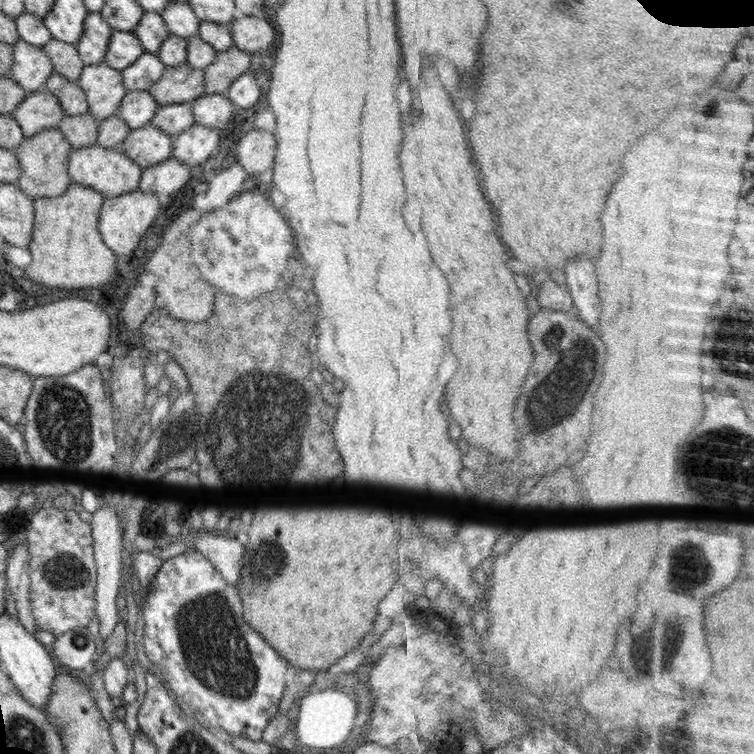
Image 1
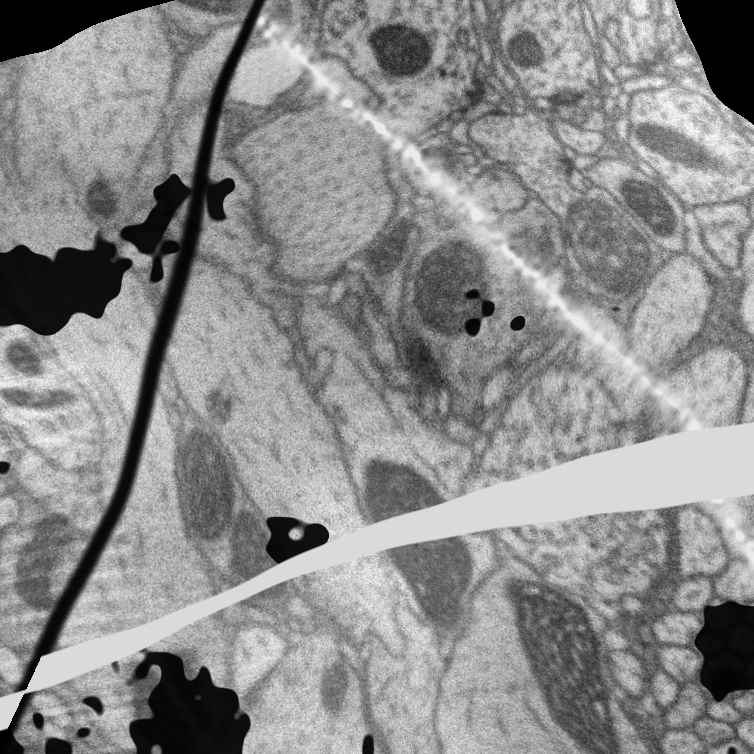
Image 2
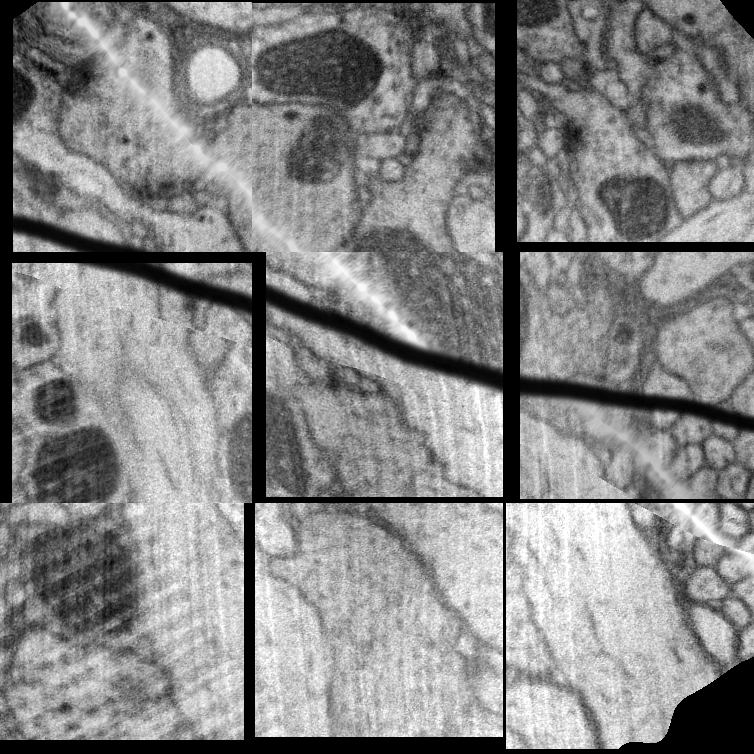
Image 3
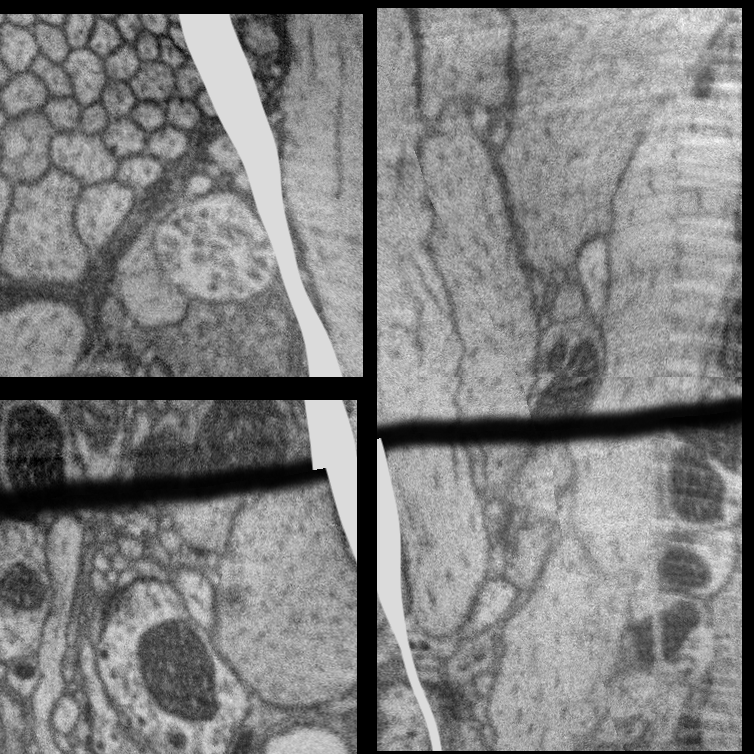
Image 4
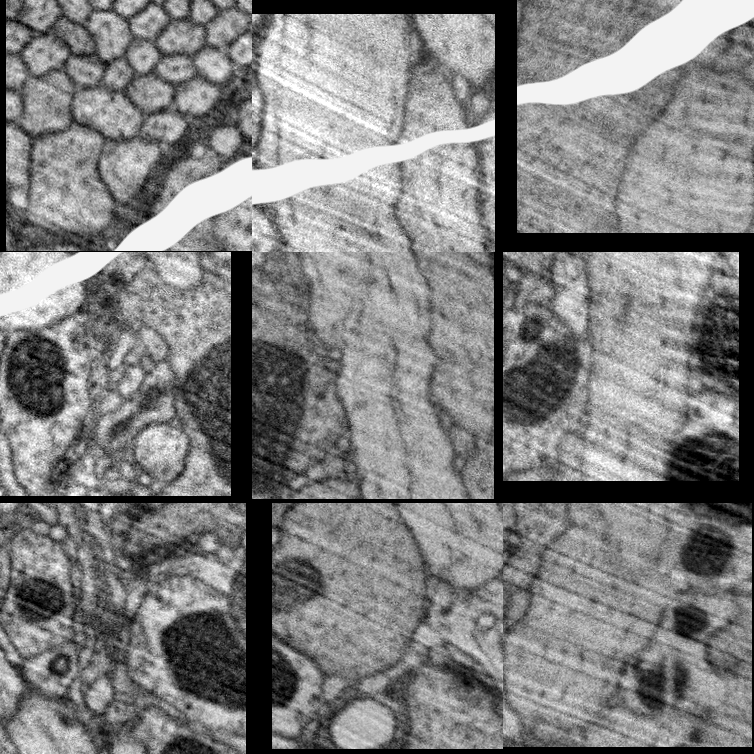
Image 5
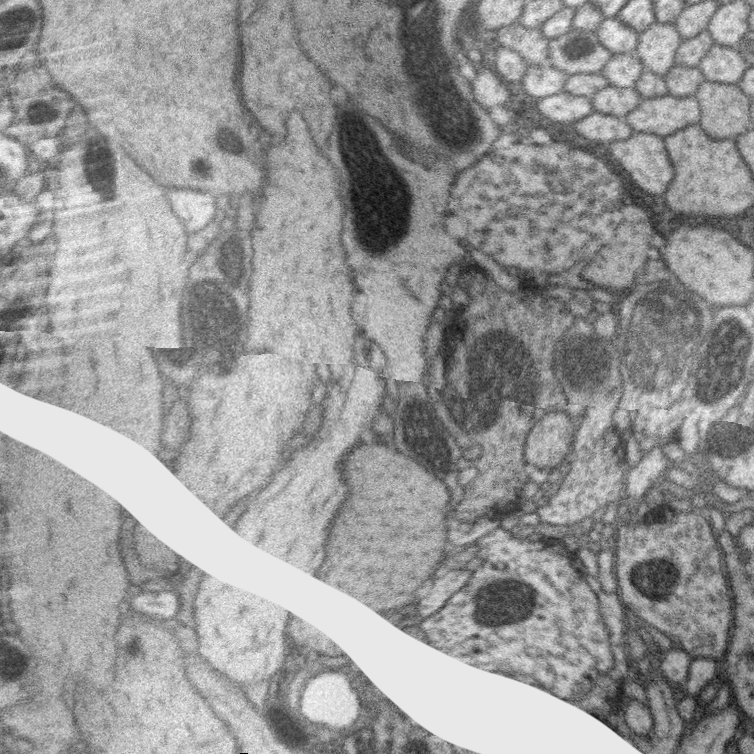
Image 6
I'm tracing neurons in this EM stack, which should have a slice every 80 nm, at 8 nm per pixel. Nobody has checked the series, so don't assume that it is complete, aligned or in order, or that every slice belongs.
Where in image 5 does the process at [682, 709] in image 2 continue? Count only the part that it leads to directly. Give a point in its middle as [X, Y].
[220, 33]

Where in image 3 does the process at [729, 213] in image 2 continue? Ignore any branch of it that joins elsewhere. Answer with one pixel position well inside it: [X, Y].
[689, 180]

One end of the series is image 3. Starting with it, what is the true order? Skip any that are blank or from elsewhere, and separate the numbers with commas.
3, 5, 1, 4, 6, 2

